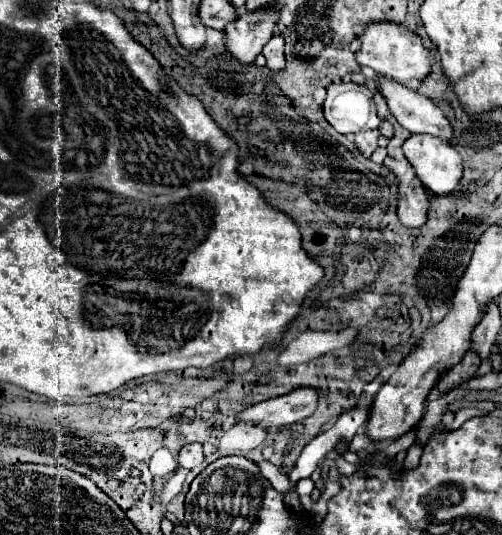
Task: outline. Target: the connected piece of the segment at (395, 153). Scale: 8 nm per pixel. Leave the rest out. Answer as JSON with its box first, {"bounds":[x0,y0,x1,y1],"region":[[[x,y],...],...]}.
{"bounds":[375,94,427,228],"region":[[[375,94],[375,106],[377,106],[379,118],[389,120],[395,128],[395,134],[387,144],[387,158],[383,164],[389,166],[399,180],[399,192],[401,192],[397,202],[399,220],[407,228],[419,228],[421,224],[425,224],[425,218],[427,218],[427,194],[421,186],[421,180],[415,176],[415,170],[411,168],[409,160],[403,156],[403,150],[401,150],[401,144],[409,136],[409,132],[393,120],[393,116],[387,112],[385,100],[379,94]]]}

